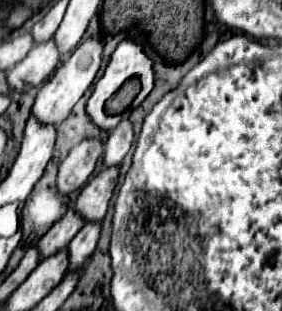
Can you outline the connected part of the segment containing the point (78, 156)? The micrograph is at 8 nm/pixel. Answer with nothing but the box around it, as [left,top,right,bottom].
[58,138,104,194]

